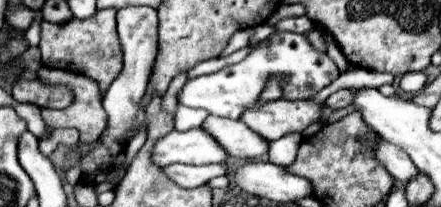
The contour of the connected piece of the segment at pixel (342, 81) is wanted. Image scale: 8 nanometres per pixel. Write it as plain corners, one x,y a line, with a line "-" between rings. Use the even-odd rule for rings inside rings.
356,67
352,71
341,73
330,86
322,88
322,90
320,90
314,98
310,98
310,100
312,100
312,102
324,102
330,94
334,94
334,92
343,88
379,88
383,84
392,84
393,80
394,77
390,73
380,73
374,70

